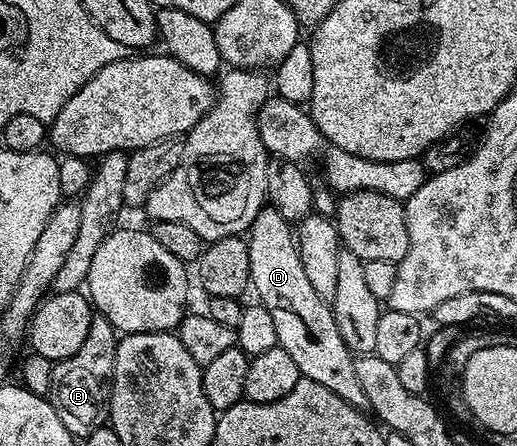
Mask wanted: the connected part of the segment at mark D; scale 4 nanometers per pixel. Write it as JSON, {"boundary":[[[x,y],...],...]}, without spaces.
{"boundary":[[[264,207],[258,212],[248,230],[248,259],[251,288],[253,292],[256,291],[259,304],[264,306],[268,315],[275,321],[278,346],[295,360],[299,374],[307,381],[320,383],[350,405],[363,411],[369,410],[368,397],[356,376],[355,356],[340,336],[333,308],[329,302],[317,295],[312,283],[305,277],[295,230],[291,222],[286,221],[284,215],[280,215],[280,211]]]}

